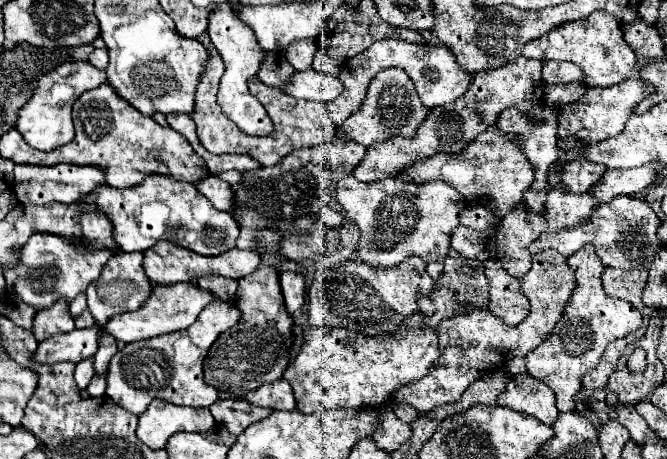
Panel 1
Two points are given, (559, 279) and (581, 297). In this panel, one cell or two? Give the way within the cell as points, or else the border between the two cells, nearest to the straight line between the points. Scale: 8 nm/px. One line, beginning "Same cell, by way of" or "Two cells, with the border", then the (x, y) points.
Two cells, with the border (527, 356), (544, 340), (548, 339), (556, 324), (561, 320), (564, 308), (574, 291), (576, 277), (574, 271), (566, 264), (566, 257)

